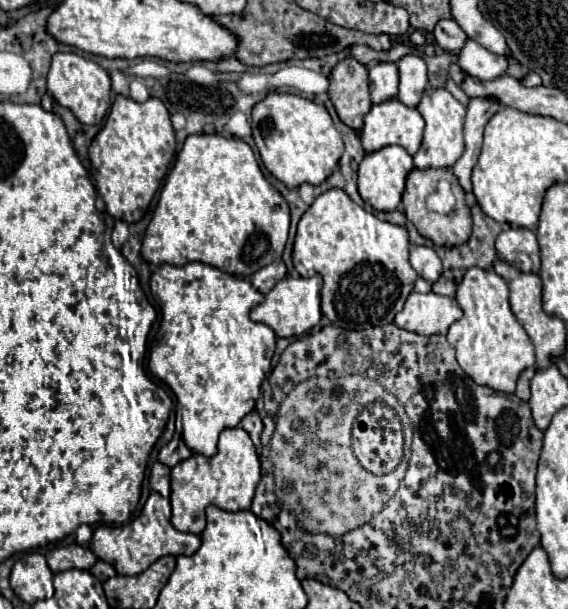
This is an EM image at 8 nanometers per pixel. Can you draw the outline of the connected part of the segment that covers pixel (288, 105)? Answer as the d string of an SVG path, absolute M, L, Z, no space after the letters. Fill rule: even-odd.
M269 92L253 106L251 128L265 168L287 188L297 188L303 182L321 184L343 154L343 138L335 130L327 108L297 94Z

